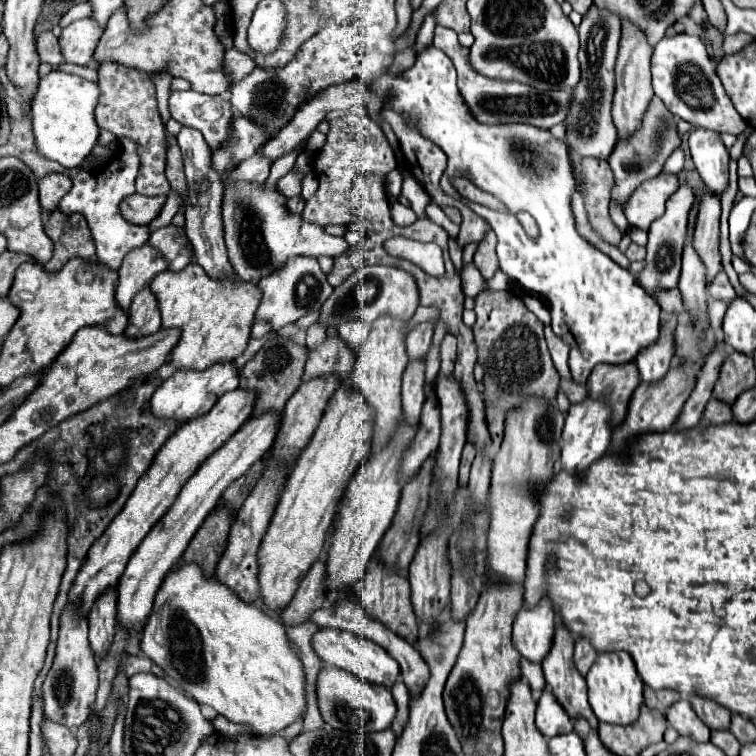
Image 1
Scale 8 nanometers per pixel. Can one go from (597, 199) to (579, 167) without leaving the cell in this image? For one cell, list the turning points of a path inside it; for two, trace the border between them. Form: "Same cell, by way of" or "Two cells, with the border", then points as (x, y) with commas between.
Same cell, by way of (598, 179)

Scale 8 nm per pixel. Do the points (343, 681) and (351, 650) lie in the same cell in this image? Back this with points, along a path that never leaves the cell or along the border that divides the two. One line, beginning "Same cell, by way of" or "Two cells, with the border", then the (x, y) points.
Two cells, with the border (324, 664), (354, 673), (355, 677), (360, 677), (364, 682), (379, 684), (391, 689)

